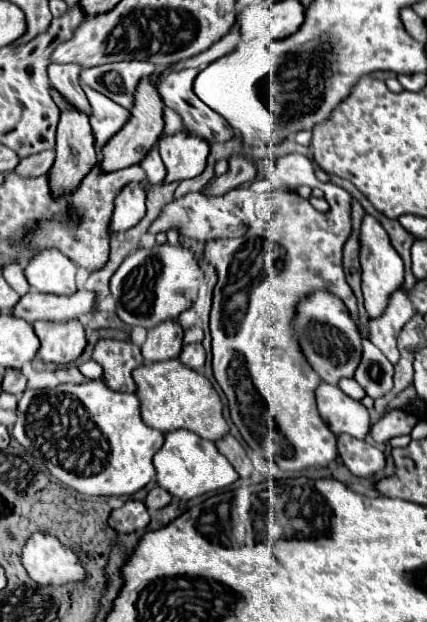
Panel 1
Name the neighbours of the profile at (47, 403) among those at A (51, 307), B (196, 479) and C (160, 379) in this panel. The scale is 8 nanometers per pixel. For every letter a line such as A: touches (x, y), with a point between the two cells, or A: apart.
A: apart
B: touches (154, 455)
C: touches (142, 419)

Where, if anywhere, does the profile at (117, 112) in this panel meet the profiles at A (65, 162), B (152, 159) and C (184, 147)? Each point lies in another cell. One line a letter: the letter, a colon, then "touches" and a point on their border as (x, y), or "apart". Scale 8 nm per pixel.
A: touches (92, 134)
B: apart
C: apart

